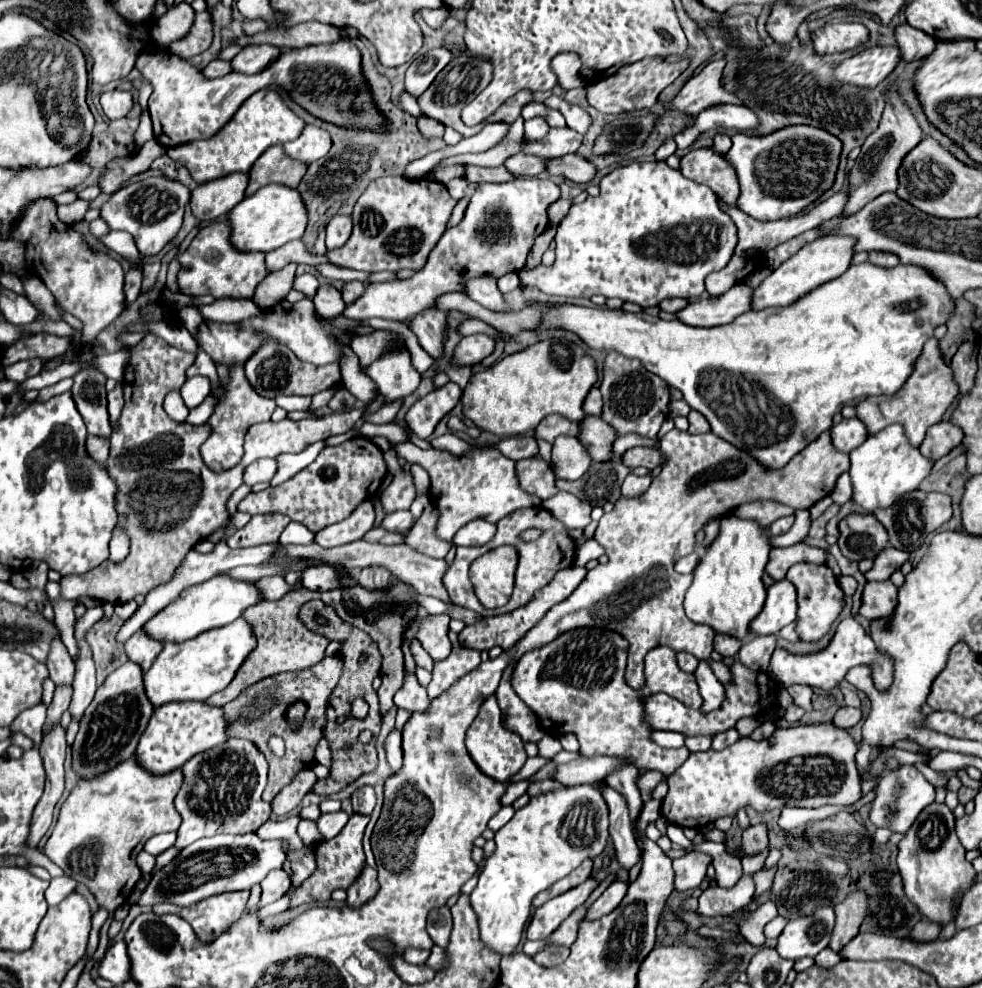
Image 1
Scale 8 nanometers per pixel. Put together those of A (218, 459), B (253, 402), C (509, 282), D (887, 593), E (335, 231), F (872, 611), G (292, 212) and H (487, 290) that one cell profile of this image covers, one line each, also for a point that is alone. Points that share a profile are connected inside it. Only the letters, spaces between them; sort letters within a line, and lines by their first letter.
A B
C
D F
E
G
H

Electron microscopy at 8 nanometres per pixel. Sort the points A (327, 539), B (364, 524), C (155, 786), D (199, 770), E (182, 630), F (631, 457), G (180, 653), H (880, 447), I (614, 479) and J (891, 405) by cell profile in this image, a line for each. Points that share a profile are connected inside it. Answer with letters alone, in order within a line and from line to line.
A B
C
D
E
F
G
H
I
J

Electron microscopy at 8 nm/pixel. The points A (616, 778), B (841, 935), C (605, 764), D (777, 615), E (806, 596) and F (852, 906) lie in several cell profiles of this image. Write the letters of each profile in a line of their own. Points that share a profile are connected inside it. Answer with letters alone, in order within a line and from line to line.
A
B F
C
D
E

